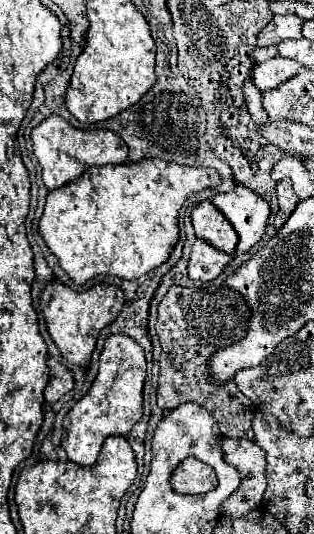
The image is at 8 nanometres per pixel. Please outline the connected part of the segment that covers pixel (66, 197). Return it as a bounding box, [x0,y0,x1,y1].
[40,158,220,284]

